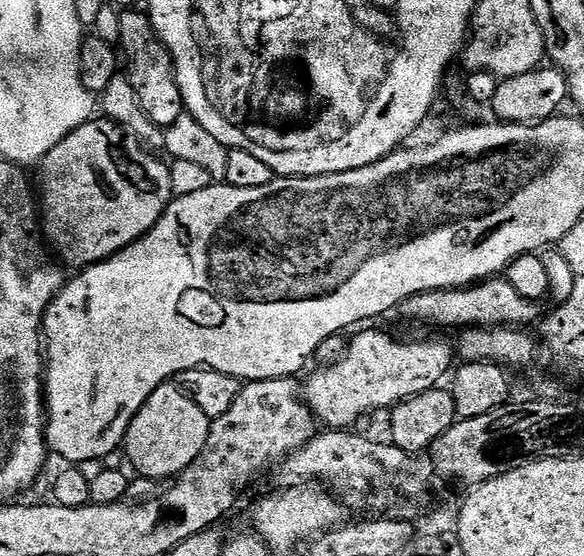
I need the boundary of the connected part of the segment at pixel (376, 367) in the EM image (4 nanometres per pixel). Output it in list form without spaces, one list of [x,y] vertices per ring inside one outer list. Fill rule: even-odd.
[[[364,328],[353,333],[339,362],[320,368],[303,387],[305,402],[317,423],[328,430],[348,430],[363,414],[387,411],[399,402],[435,390],[453,369],[454,346],[451,341],[428,338],[425,342],[399,342],[380,330]],[[452,366],[452,367],[451,367]],[[448,369],[449,374],[448,374]],[[448,374],[448,375],[447,375]]]

